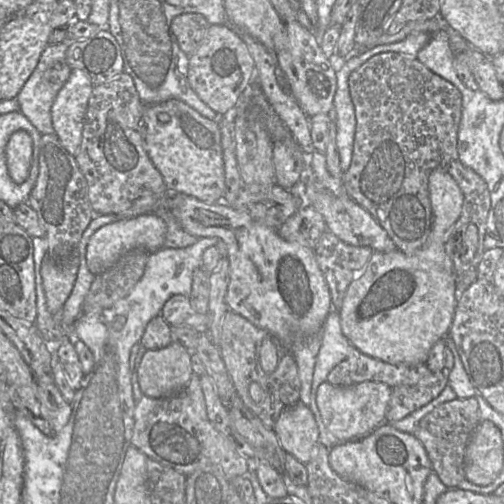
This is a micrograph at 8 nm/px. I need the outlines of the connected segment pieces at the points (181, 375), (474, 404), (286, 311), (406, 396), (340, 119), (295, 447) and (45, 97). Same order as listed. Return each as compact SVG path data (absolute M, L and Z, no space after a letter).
M174 341L159 349L147 349L137 369L143 395L165 398L181 391L194 374L192 352Z
M455 399L434 408L421 419L413 435L423 445L435 474L447 488L457 488L465 480L466 447L472 432L481 422L479 404L475 399Z
M172 193L167 208L190 235L219 238L223 242L229 274L225 300L230 311L273 334L286 347L294 338L309 338L319 333L334 305L313 249L284 240L278 231L224 204L207 204Z
M424 364L411 367L407 376L392 388L385 422L401 420L428 405L448 386L447 375L432 372Z
M339 69L336 72L337 90L333 101L336 146L343 173L348 170L351 163L356 128L355 109L349 92L348 80L344 78L342 80L340 76L344 70Z
M298 402L284 409L272 426L280 445L287 454L303 463L310 461L319 442L319 428L309 406Z
M70 43L49 45L42 52L35 70L15 98L19 103L19 112L25 115L33 126L42 133L55 134L51 108L58 92L67 82L72 72L72 67L67 62L67 50L70 45Z

